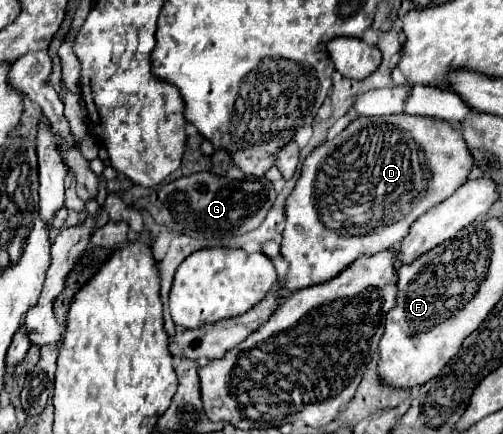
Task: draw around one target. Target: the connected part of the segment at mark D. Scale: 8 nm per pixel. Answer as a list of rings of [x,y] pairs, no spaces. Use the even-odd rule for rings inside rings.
[[[392,114],[368,120],[368,128],[366,118],[350,122],[338,136],[320,144],[304,160],[302,176],[286,202],[282,256],[288,260],[290,272],[284,278],[282,296],[334,278],[360,254],[376,254],[378,250],[386,250],[402,242],[416,218],[452,196],[456,188],[468,180],[472,168],[474,158],[464,142],[462,130],[454,128],[446,120]]]

